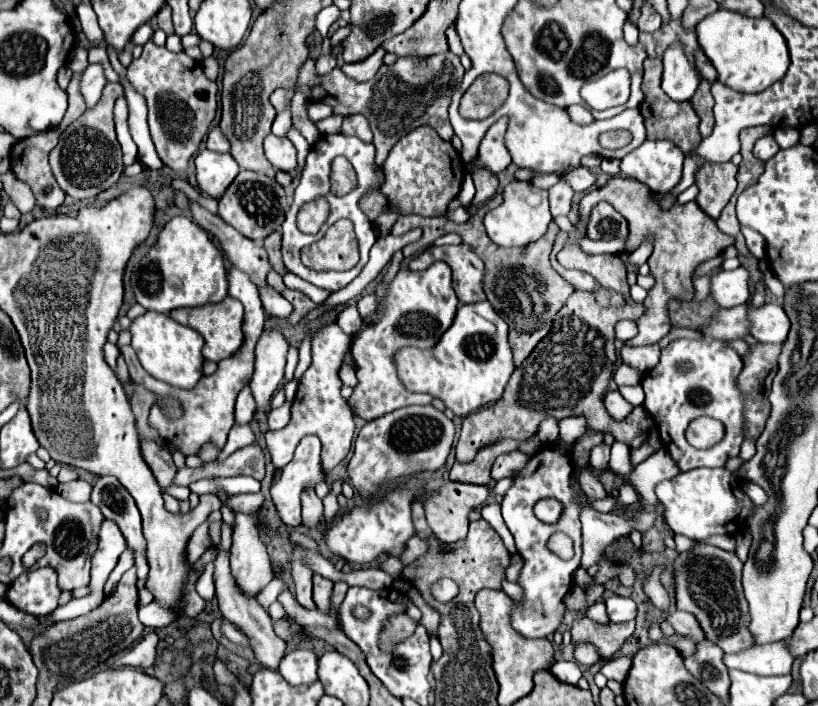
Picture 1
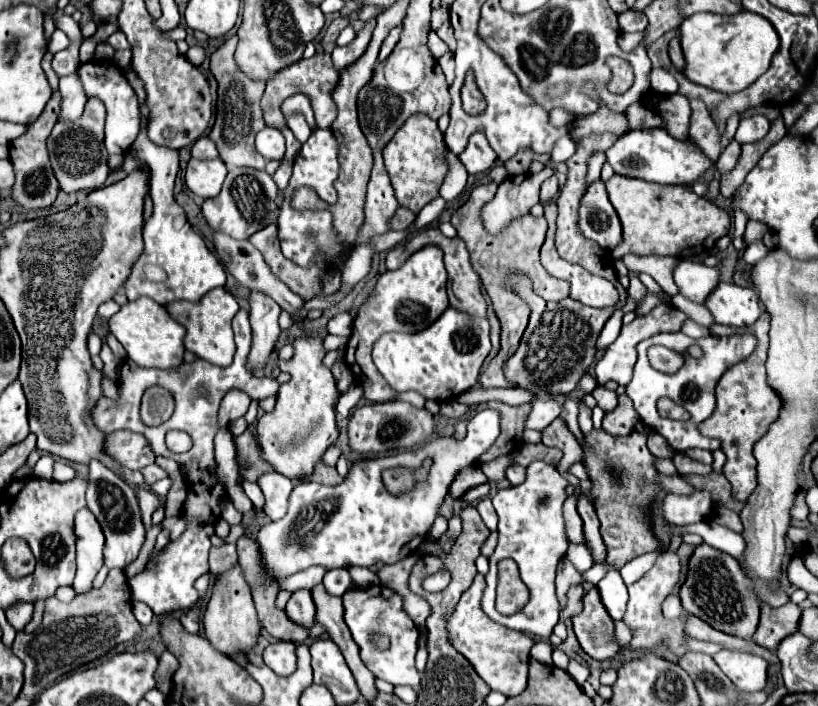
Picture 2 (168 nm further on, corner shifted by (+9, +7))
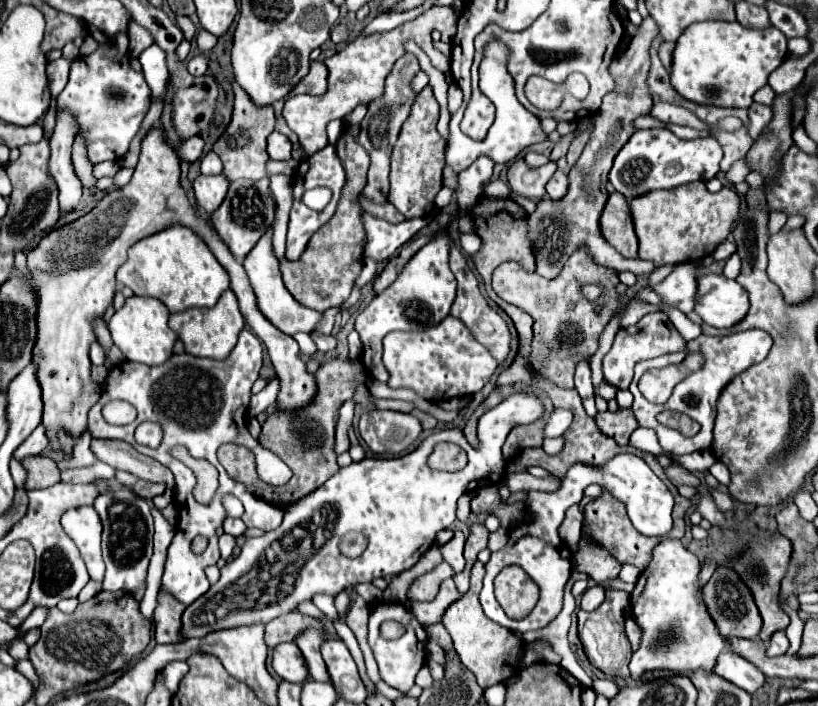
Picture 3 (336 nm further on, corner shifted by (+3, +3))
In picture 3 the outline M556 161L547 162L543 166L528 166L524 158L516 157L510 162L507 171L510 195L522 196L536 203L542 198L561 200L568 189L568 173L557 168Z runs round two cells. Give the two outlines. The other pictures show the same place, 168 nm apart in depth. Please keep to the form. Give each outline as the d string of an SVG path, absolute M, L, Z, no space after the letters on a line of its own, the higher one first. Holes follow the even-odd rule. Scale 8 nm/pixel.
M516 157L507 165L509 168L507 179L510 195L522 196L536 203L547 197L546 184L558 169L555 162L550 161L543 166L533 168L528 166L524 158Z
M557 169L553 173L553 177L546 184L547 197L551 200L561 200L568 189L568 173L564 173L561 169Z

